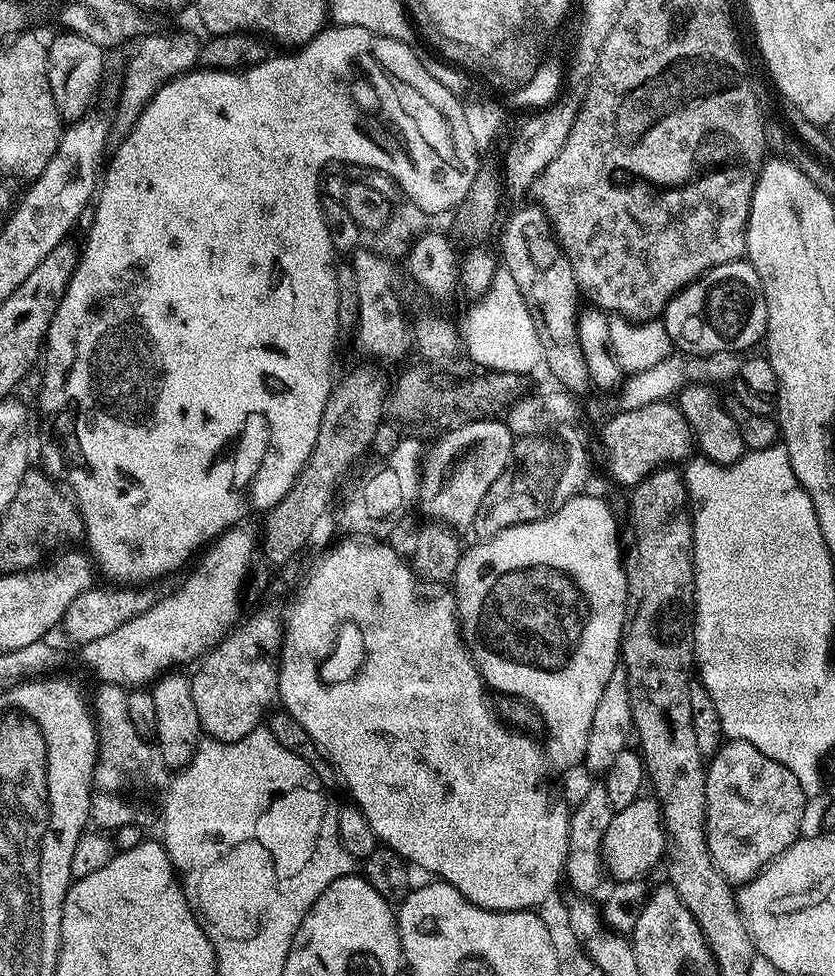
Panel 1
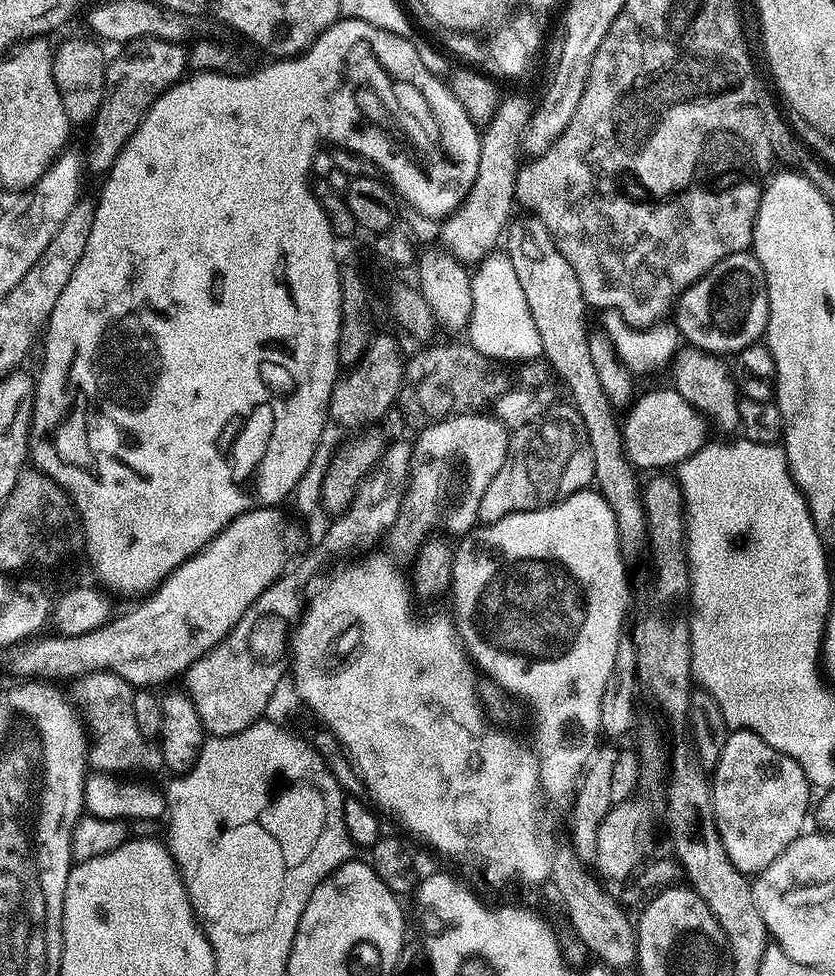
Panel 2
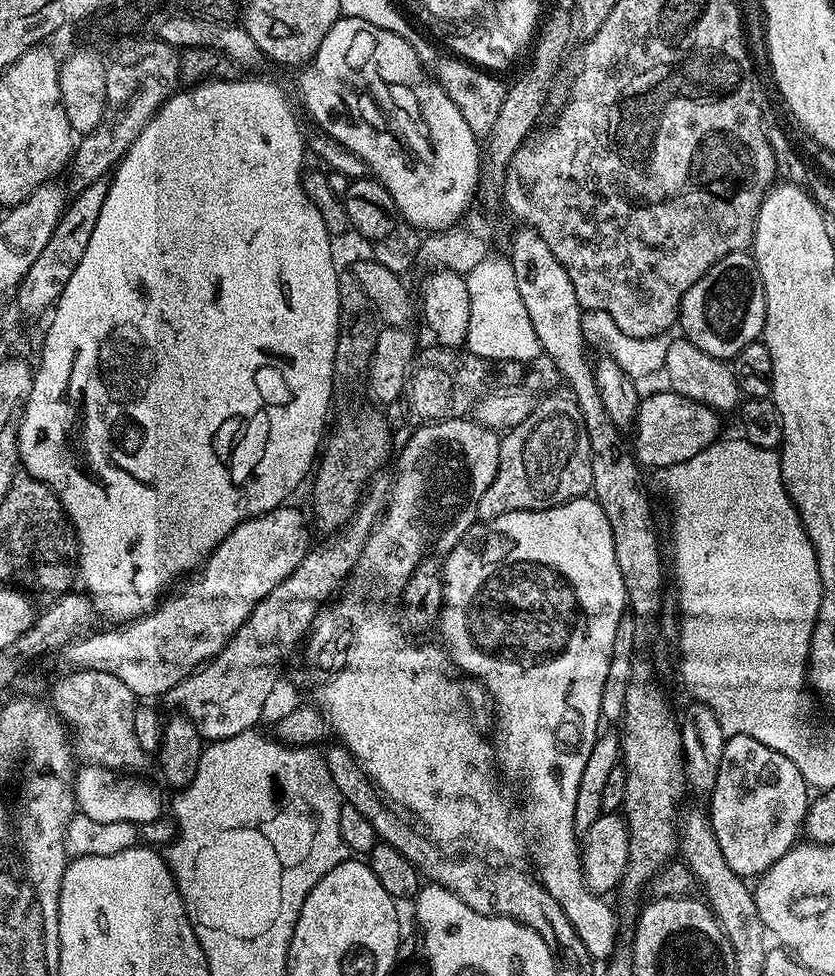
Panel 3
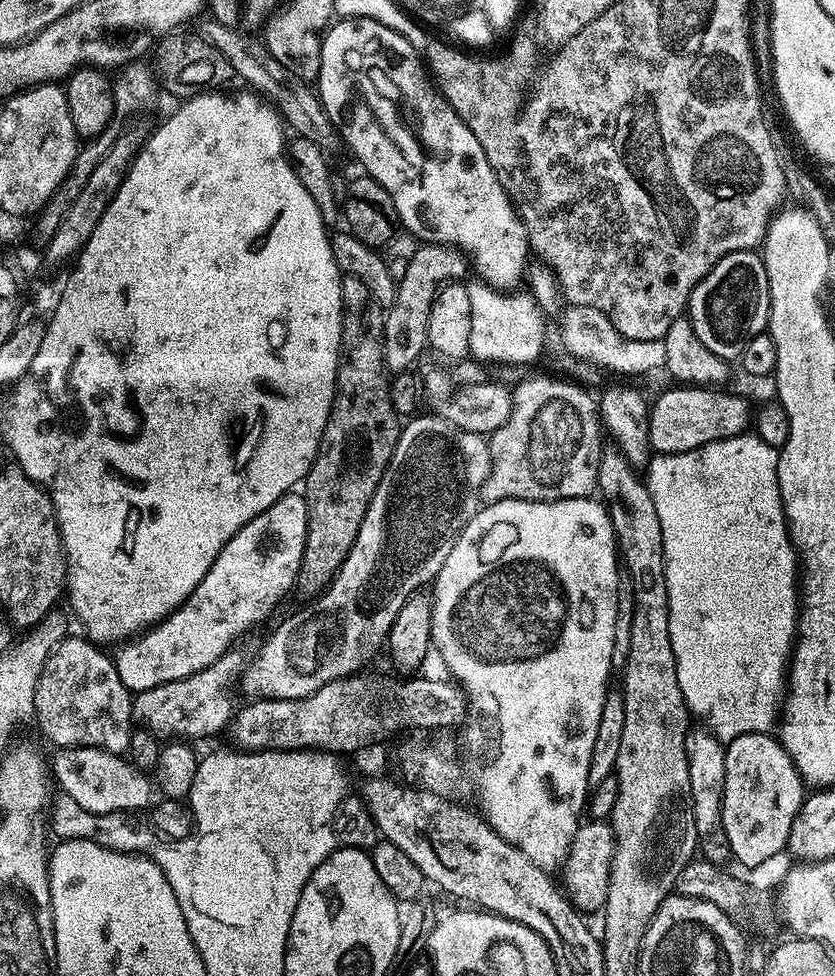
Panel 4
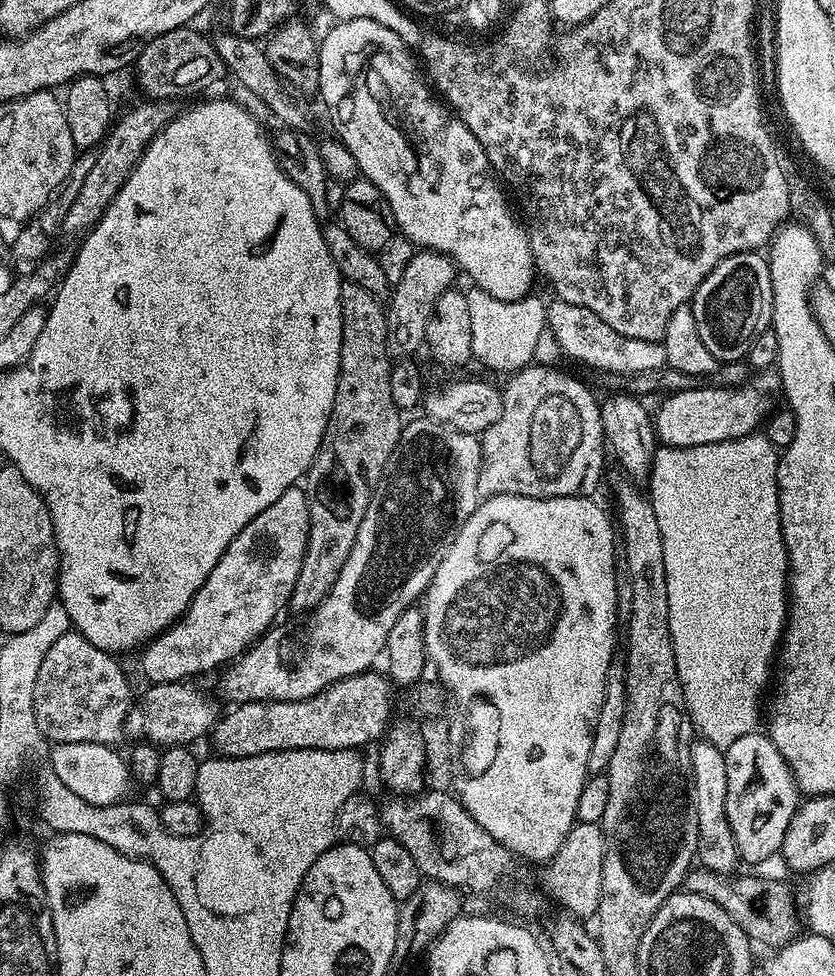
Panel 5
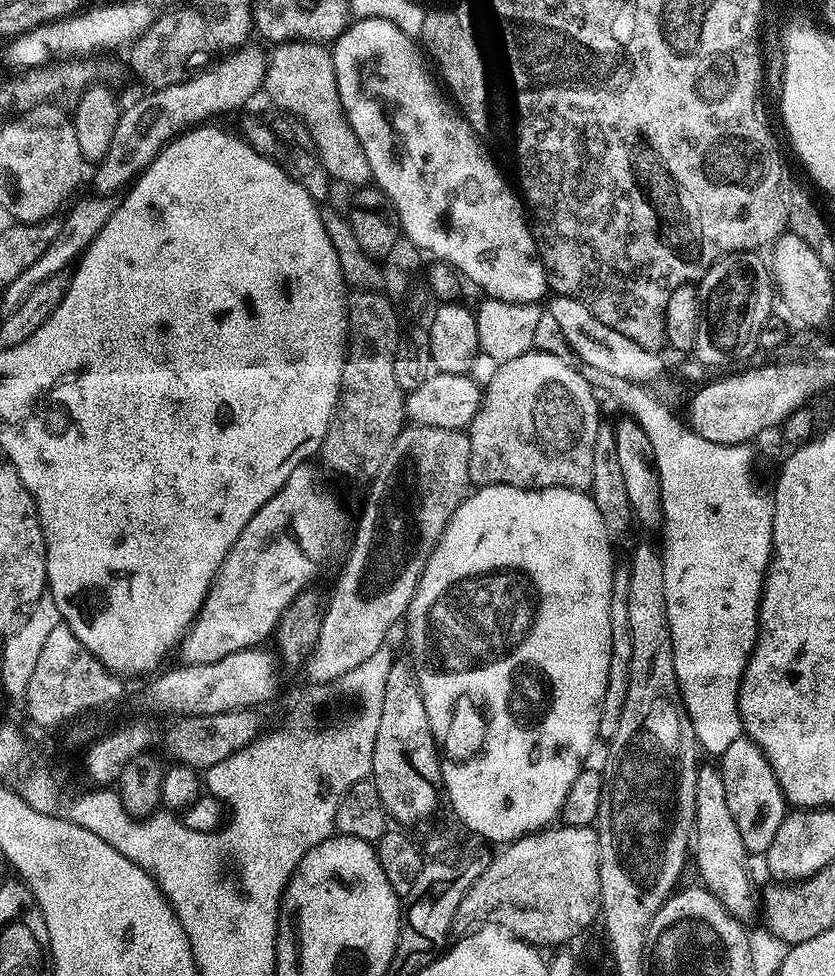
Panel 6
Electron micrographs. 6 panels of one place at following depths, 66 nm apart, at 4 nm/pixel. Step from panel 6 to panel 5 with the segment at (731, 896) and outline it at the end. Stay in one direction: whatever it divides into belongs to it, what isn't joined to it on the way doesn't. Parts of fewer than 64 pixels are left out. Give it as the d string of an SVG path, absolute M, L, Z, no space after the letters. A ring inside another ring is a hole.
M696 738L686 748L686 764L690 769L692 805L698 818L698 846L696 860L699 867L723 874L732 874L741 863L736 849L730 824L726 822L726 758L724 749L714 746L710 741Z

